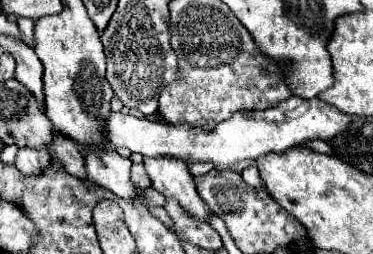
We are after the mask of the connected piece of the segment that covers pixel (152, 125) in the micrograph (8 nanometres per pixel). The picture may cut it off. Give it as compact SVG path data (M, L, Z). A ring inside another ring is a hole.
M292 95L288 101L280 101L264 111L238 111L210 131L192 123L172 125L160 119L150 121L146 117L138 119L130 113L112 113L106 125L106 139L116 149L126 147L132 153L146 157L176 157L188 163L208 161L214 167L226 167L244 159L258 159L268 153L284 153L314 139L332 141L336 135L344 133L350 123L352 117L316 97L302 99Z

